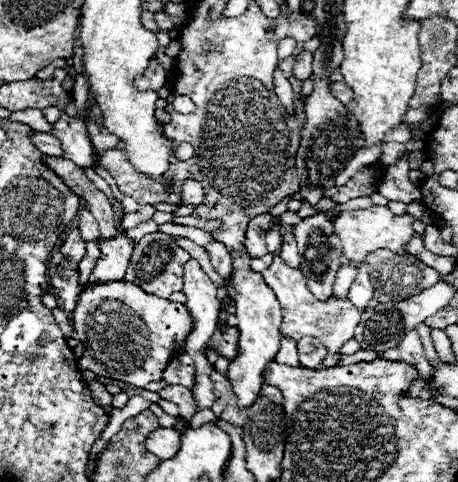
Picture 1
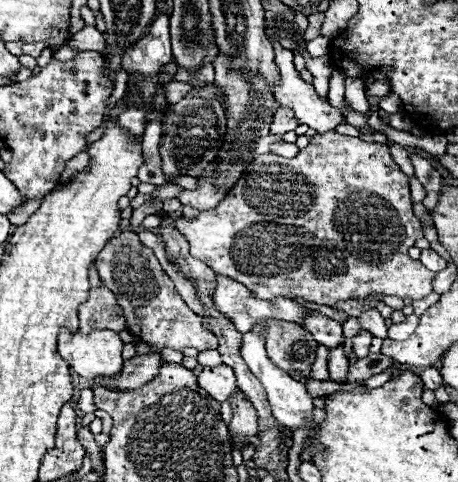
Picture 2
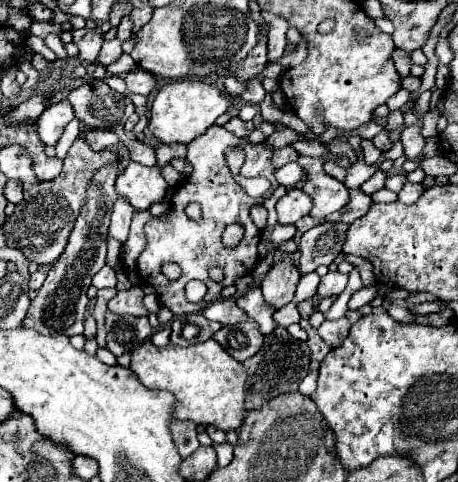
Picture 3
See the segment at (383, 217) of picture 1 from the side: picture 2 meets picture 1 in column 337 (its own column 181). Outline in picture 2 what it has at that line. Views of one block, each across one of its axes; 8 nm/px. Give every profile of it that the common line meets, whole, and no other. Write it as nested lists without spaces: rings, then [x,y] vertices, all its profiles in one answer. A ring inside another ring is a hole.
[[[334,132],[334,138],[328,134],[316,134],[306,148],[298,152],[296,158],[282,158],[276,154],[264,154],[258,156],[246,170],[246,174],[236,182],[234,190],[222,198],[222,202],[208,210],[200,212],[194,222],[188,222],[186,218],[178,218],[176,226],[180,234],[190,242],[190,252],[206,262],[216,274],[222,274],[230,280],[236,280],[244,284],[250,294],[258,300],[274,300],[274,298],[304,298],[308,302],[320,304],[320,306],[336,306],[342,300],[354,300],[354,298],[384,298],[384,296],[398,296],[398,298],[412,298],[420,300],[432,292],[432,280],[436,274],[430,274],[418,260],[412,260],[408,256],[408,248],[416,244],[424,236],[420,220],[412,212],[412,202],[410,202],[410,178],[400,170],[400,166],[394,162],[390,156],[390,150],[386,144],[378,142],[364,142],[354,136],[342,136]]]

